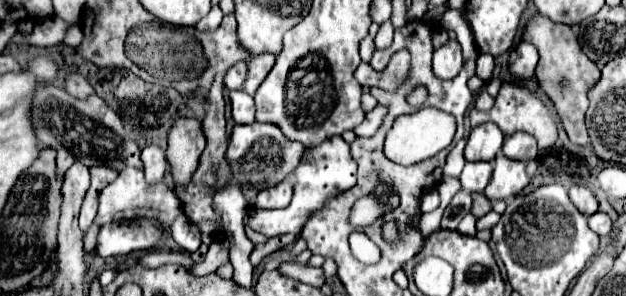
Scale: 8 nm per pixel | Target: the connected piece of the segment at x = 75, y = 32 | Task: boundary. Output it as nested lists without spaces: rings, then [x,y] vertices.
[[[69,26],[63,42],[65,42],[67,46],[73,46],[73,48],[75,48],[75,46],[81,44],[81,40],[83,40],[83,32],[81,32],[77,26]]]

